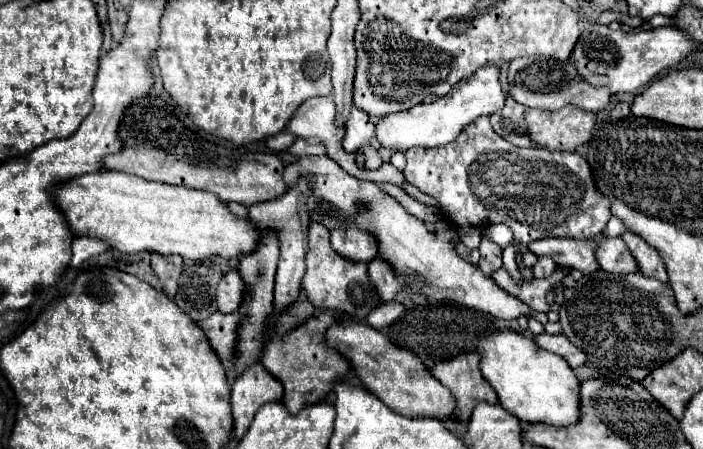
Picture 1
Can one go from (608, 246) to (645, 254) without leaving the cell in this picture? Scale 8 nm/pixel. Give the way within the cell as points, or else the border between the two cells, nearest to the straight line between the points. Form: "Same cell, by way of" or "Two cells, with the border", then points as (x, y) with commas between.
Two cells, with the border (621, 237), (632, 252), (632, 255), (636, 258), (640, 266), (640, 274)

